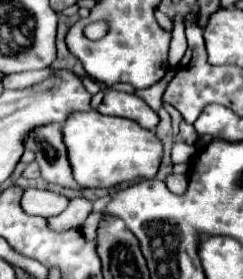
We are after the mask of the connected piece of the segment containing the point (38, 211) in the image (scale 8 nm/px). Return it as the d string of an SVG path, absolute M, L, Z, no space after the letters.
M28 188L22 194L22 210L30 216L56 216L68 206L68 198L48 192L48 190L34 190Z

